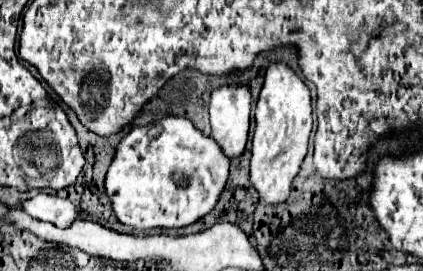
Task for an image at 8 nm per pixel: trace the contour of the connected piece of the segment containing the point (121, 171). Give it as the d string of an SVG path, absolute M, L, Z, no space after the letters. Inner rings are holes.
M166 116L162 118L162 126L160 124L134 126L124 136L124 140L116 148L114 160L106 174L106 194L112 200L114 214L122 224L140 230L184 228L198 222L200 218L214 210L228 180L228 166L230 160L222 154L214 138L204 136L200 130L196 130L188 118Z

